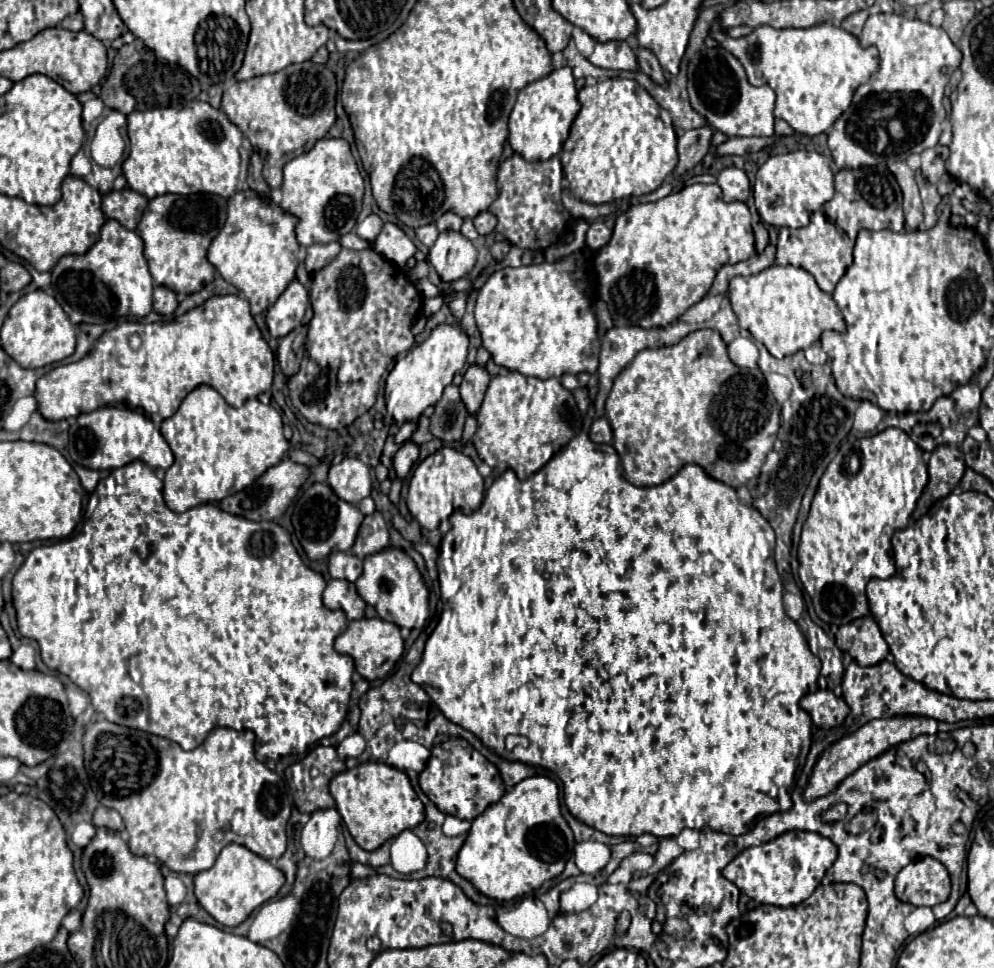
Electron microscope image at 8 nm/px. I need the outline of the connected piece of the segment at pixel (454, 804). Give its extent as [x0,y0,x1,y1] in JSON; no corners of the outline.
[420,739,504,821]

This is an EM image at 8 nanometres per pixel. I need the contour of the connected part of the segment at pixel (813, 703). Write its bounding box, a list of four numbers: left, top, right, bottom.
[800,689,848,729]

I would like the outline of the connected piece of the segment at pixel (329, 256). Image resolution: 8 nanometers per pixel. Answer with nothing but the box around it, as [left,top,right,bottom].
[306,243,340,273]

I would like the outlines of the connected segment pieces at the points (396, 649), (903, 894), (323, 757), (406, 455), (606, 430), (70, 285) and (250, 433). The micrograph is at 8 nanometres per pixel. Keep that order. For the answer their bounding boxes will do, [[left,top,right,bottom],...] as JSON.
[[336,617,404,681],[896,857,950,907],[284,745,346,813],[394,441,420,477],[590,417,612,443],[50,219,154,323],[160,385,290,513]]

